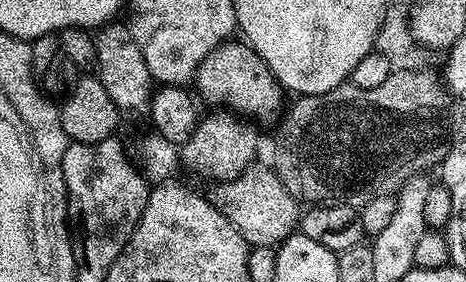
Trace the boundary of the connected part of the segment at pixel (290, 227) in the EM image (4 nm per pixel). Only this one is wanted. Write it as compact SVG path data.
M255 162L245 168L235 180L223 180L213 187L215 188L208 192L210 203L217 206L220 214L224 214L232 226L236 226L247 245L277 246L295 235L300 219L300 204L292 194L288 194L284 182L280 182L273 167L266 165L265 168L261 162Z

